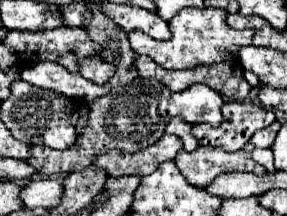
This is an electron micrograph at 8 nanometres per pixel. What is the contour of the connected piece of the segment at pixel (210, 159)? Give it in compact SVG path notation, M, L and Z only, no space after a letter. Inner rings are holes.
M199 146L193 152L181 150L175 156L175 164L185 180L197 188L209 186L219 174L225 172L255 172L259 176L265 174L265 168L257 164L247 150L225 152L223 148Z

